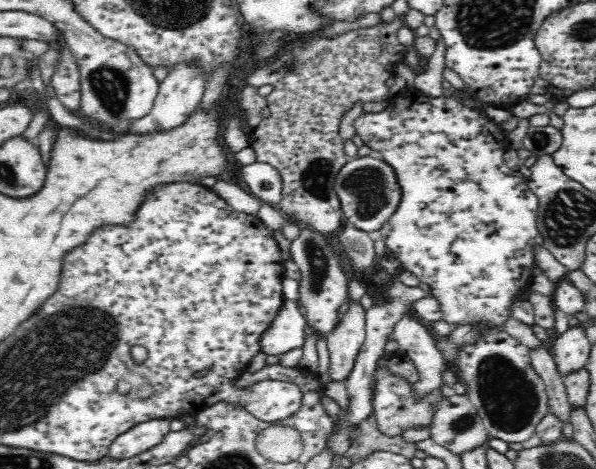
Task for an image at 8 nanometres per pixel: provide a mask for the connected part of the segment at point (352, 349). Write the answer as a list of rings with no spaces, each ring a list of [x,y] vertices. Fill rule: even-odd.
[[[349,300],[349,303],[351,304],[351,309],[347,314],[342,315],[339,327],[337,327],[331,335],[326,336],[330,357],[330,381],[335,381],[335,383],[345,382],[346,379],[349,379],[349,375],[351,375],[351,371],[353,371],[353,367],[355,367],[355,361],[357,361],[357,353],[359,353],[359,349],[363,347],[363,343],[366,339],[366,319],[364,314],[366,310],[353,305],[351,300]]]

